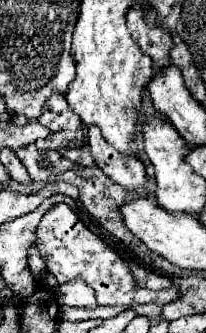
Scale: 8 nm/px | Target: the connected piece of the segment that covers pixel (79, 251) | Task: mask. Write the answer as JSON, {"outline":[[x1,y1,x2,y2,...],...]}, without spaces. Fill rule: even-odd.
{"outline":[[58,204,56,208,48,210,40,220,40,226,36,228,36,232,38,232,36,246,40,250,42,260,46,262,46,271,56,276,59,285,66,284,68,280,80,278,96,292,96,300,102,306,112,306,112,304,132,306,136,302,164,304,164,290,148,292,146,288,138,288,132,280,128,264,120,256,116,256,116,252,110,246,106,246,98,236,94,236,78,220,78,216,70,210,68,204]]}

